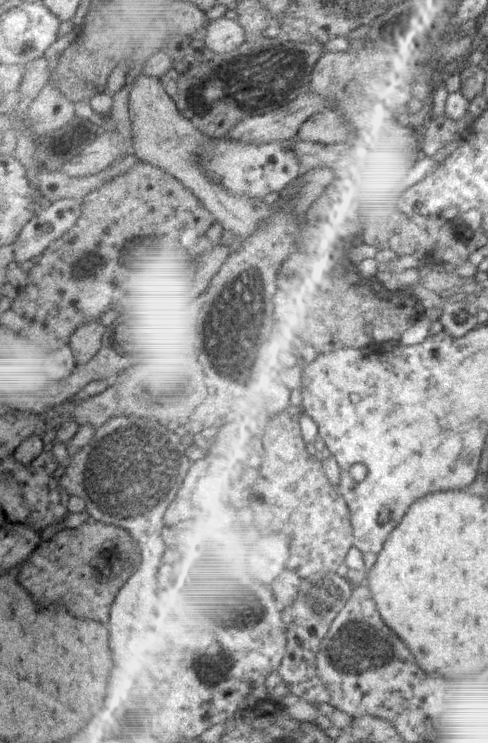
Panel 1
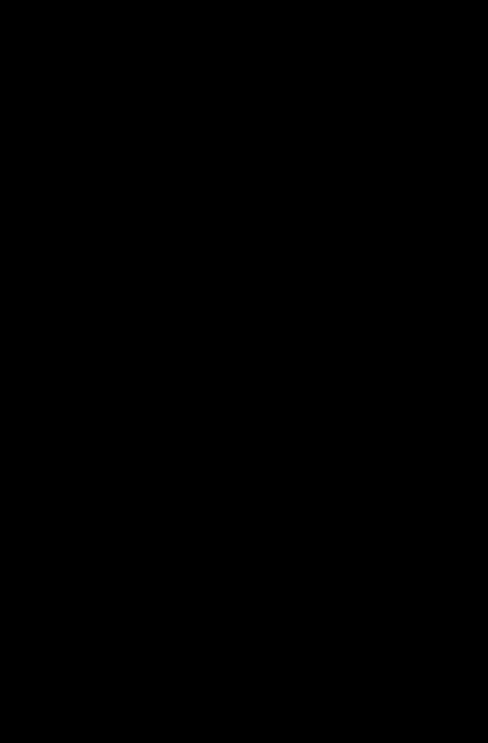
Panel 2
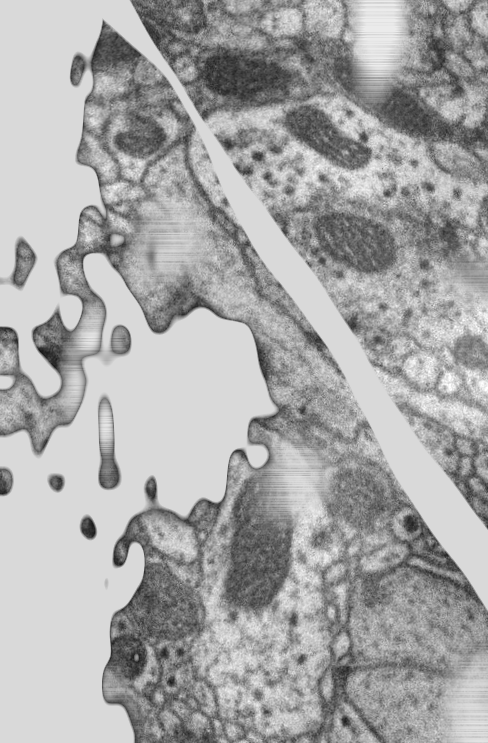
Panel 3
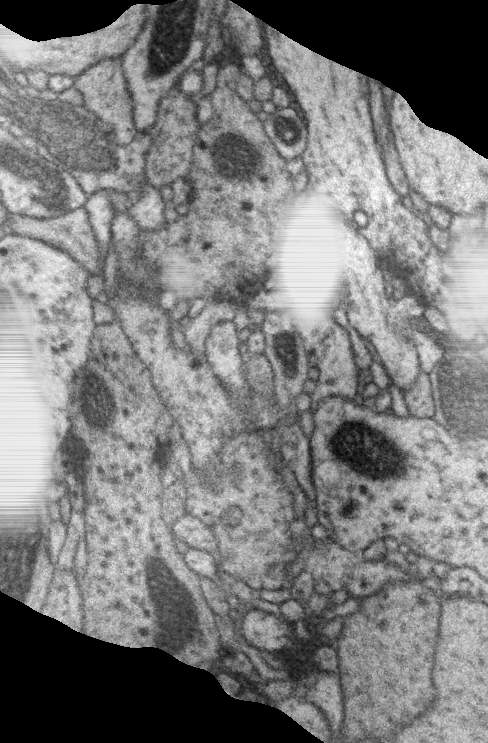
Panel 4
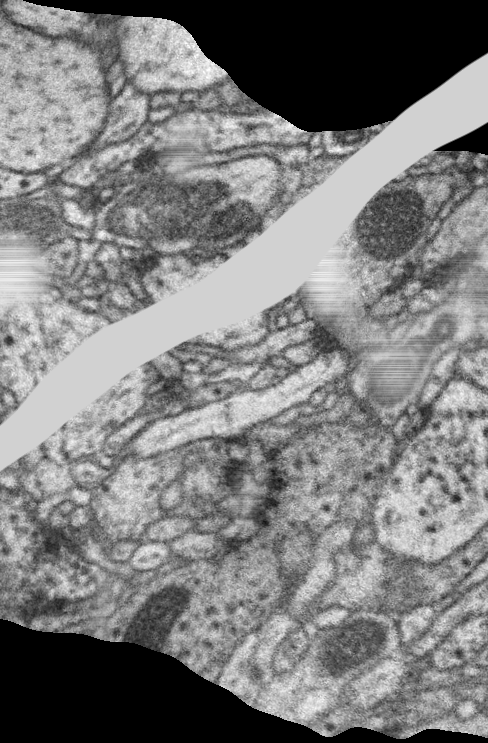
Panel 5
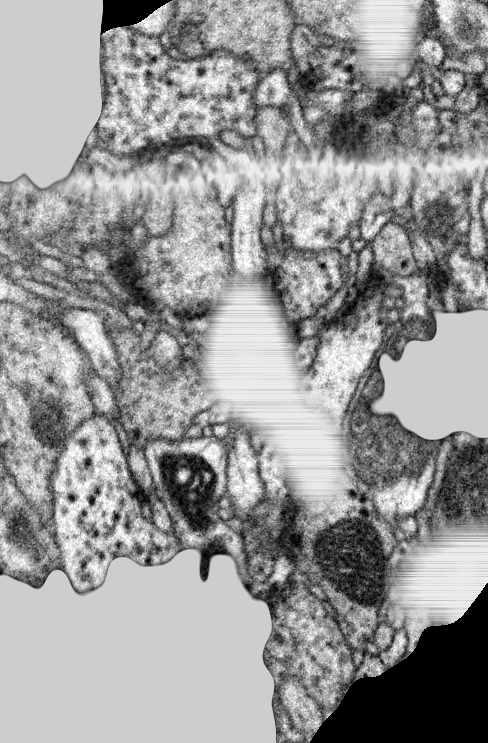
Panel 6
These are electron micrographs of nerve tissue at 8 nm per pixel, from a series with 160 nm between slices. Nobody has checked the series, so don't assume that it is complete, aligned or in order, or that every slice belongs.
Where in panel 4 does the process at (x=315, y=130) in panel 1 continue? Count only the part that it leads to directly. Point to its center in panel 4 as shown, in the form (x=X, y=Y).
(x=32, y=186)

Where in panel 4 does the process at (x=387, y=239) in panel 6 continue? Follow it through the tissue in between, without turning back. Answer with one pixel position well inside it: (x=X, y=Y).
(x=420, y=400)

